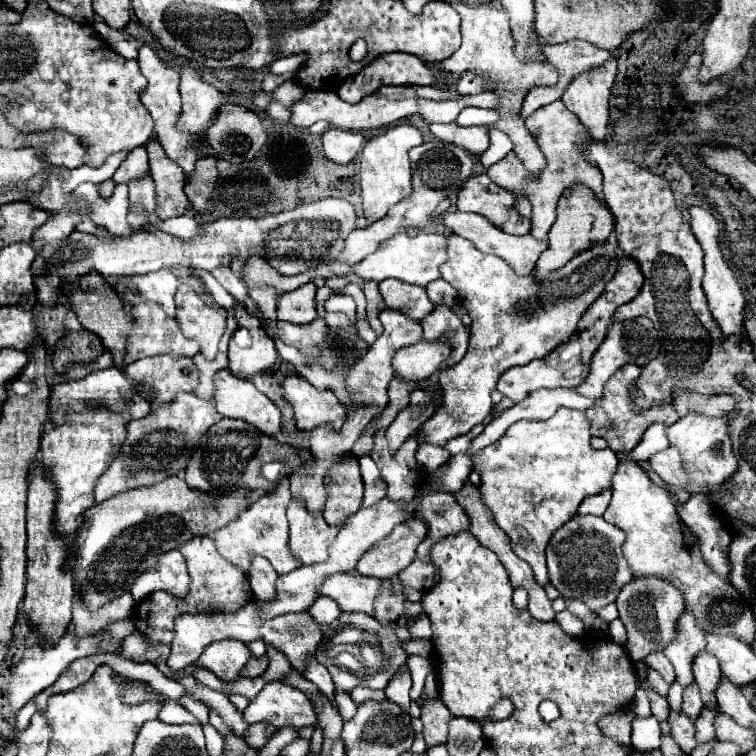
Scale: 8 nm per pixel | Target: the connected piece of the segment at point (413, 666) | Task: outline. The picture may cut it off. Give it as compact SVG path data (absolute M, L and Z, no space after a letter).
M409 656L407 666L411 670L413 676L413 686L411 686L411 700L417 700L423 692L425 686L425 678L427 674L433 670L433 660L427 656Z

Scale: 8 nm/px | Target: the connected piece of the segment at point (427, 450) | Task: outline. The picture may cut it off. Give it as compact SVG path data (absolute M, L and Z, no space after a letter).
M421 444L417 450L417 464L425 468L425 472L433 472L435 468L439 468L441 464L445 464L449 460L449 452L441 446L433 446L433 444Z

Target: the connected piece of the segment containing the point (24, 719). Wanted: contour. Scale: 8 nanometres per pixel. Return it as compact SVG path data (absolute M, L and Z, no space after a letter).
M31 700L31 702L27 702L27 704L17 712L17 730L25 730L27 724L29 724L29 720L31 720L31 716L37 712L37 708L35 708L33 704L35 704L35 702Z

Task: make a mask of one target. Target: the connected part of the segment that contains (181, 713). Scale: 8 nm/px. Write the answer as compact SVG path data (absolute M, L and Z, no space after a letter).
M171 698L165 700L159 720L165 724L197 724L197 718L191 712L187 712L177 700L171 700Z

